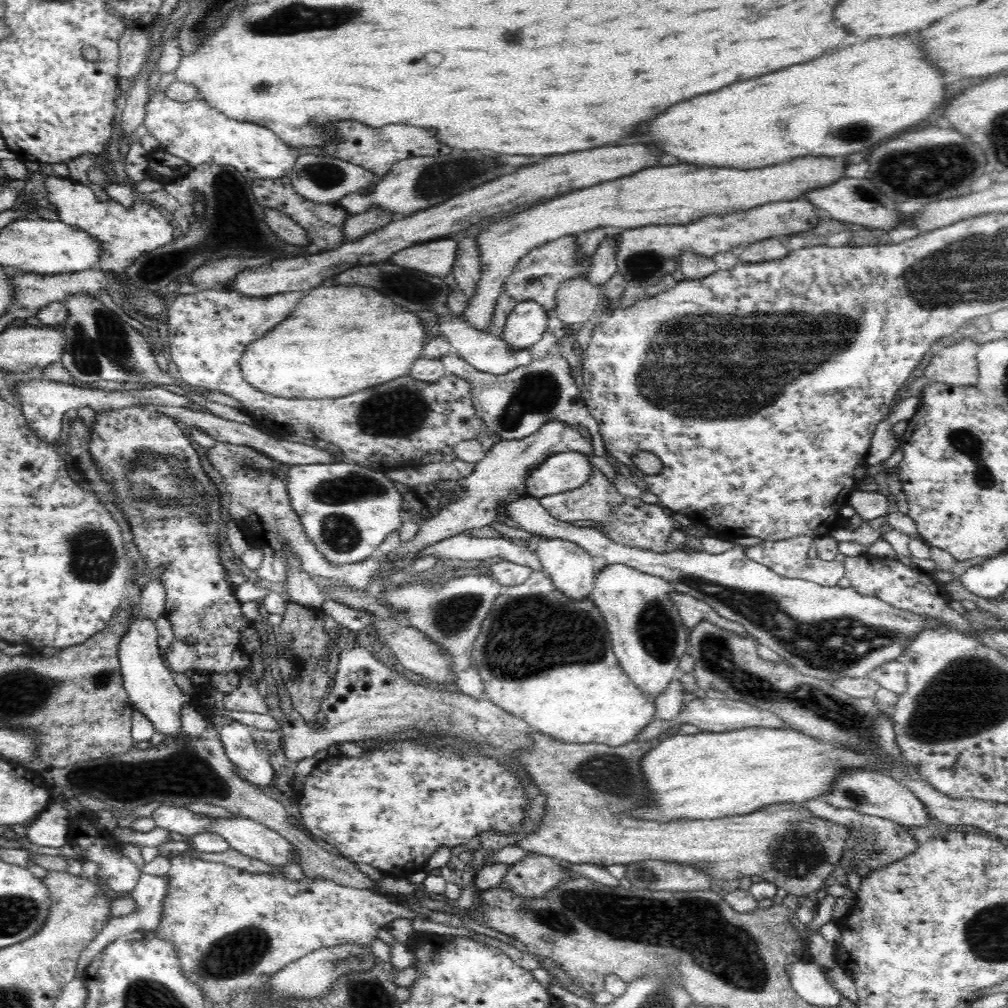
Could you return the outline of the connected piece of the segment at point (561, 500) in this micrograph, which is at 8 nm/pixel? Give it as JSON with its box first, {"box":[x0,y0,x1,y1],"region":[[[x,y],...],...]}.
{"box":[539,466,702,552],"region":[[[592,466],[592,476],[581,488],[572,489],[561,494],[546,496],[539,500],[541,506],[557,520],[564,523],[572,523],[578,520],[595,521],[604,528],[601,529],[604,536],[623,546],[647,548],[651,552],[696,552],[702,549],[696,542],[692,544],[681,543],[678,546],[670,543],[669,535],[679,526],[672,516],[668,516],[663,508],[654,504],[645,504],[641,498],[622,497],[613,481],[608,479],[600,469]]]}

